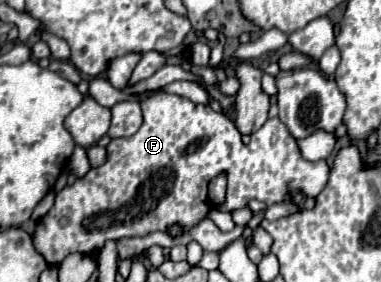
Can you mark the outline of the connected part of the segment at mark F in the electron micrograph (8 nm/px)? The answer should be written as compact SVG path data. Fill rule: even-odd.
M157 90L141 100L141 110L143 126L129 138L113 138L107 144L105 164L91 168L71 186L67 184L57 194L53 208L37 222L33 232L33 246L47 260L47 264L57 266L59 262L63 262L65 256L73 252L91 256L99 252L107 240L117 242L121 238L167 232L175 224L179 224L183 234L187 234L193 226L203 222L213 208L221 212L231 212L245 208L251 200L261 200L267 206L273 206L277 202L285 202L295 190L301 190L303 196L315 198L327 184L327 162L303 160L295 138L291 138L287 126L279 118L269 118L261 130L253 132L251 142L245 144L235 122L231 122L225 114L215 112L209 104L193 104L189 98ZM223 172L227 174L225 202L213 204L209 200L209 182ZM63 218L67 220L65 226L61 224Z

